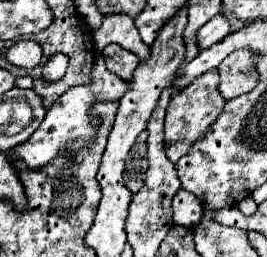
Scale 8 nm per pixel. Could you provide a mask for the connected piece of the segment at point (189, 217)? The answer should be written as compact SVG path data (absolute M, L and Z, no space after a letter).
M181 188L173 198L173 222L193 230L199 224L201 214L203 214L203 206L199 198L195 198L195 194Z

